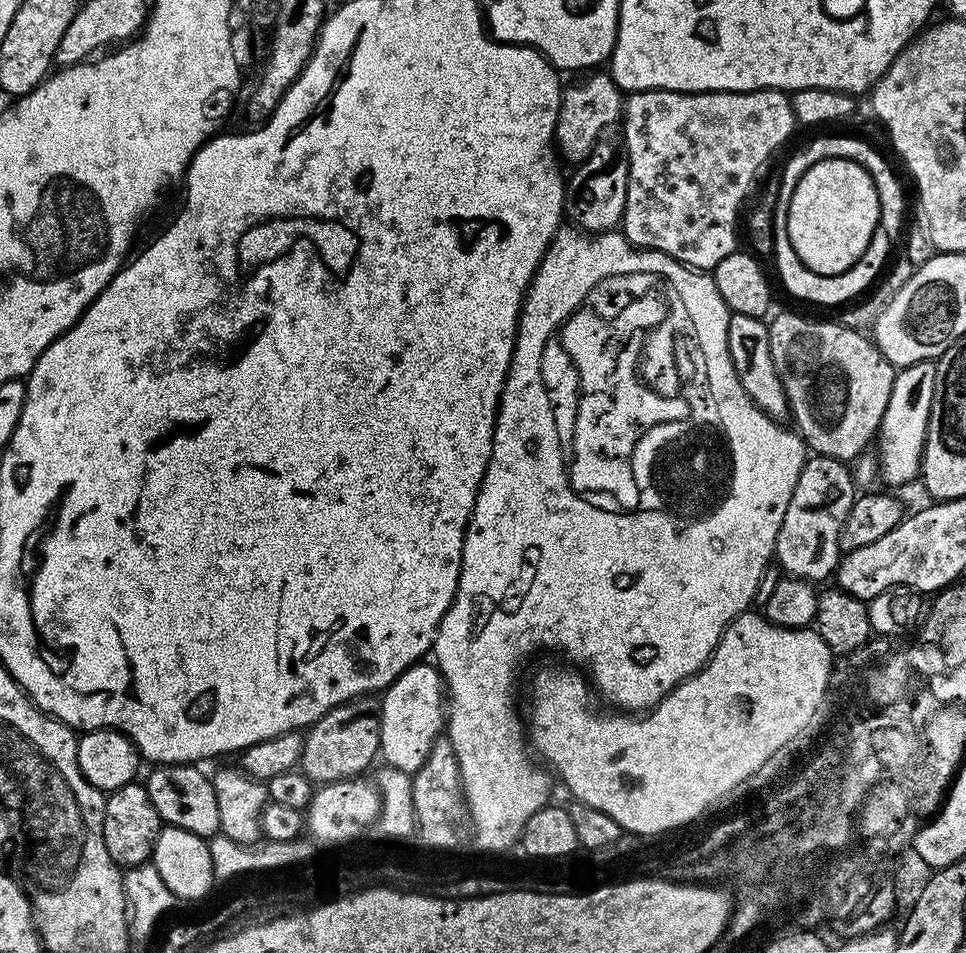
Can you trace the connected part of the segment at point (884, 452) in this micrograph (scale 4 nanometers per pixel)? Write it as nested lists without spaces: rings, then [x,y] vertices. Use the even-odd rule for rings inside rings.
[[[923,360],[899,369],[894,378],[890,402],[880,423],[878,433],[878,476],[888,484],[908,484],[920,476],[920,463],[924,461],[924,443],[928,419],[934,398],[936,365]]]

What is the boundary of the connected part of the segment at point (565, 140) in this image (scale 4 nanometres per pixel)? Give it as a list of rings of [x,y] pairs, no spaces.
[[[593,73],[584,82],[578,82],[563,89],[560,97],[559,117],[556,119],[554,137],[555,145],[564,157],[572,164],[580,163],[595,147],[600,133],[608,126],[621,119],[623,113],[623,97],[620,89],[613,82],[611,75]]]

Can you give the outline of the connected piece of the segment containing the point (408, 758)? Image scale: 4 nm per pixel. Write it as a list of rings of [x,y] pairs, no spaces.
[[[417,662],[384,690],[380,700],[380,756],[389,767],[414,774],[424,764],[444,728],[443,684],[435,665]]]

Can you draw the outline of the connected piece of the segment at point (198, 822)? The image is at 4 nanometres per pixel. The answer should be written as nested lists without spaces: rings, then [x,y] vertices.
[[[162,764],[153,767],[153,772],[146,779],[146,787],[150,802],[154,802],[154,810],[158,810],[165,825],[211,838],[220,832],[218,798],[214,798],[214,786],[209,773],[199,772],[198,769],[190,764]]]

